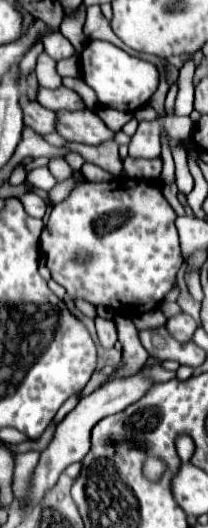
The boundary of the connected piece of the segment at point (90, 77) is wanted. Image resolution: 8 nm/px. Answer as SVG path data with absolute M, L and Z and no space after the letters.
M91 40L85 46L81 60L83 60L83 80L87 86L95 90L103 106L125 110L125 112L135 112L149 102L149 98L155 94L159 86L159 72L151 62L131 56L125 50L105 40Z

